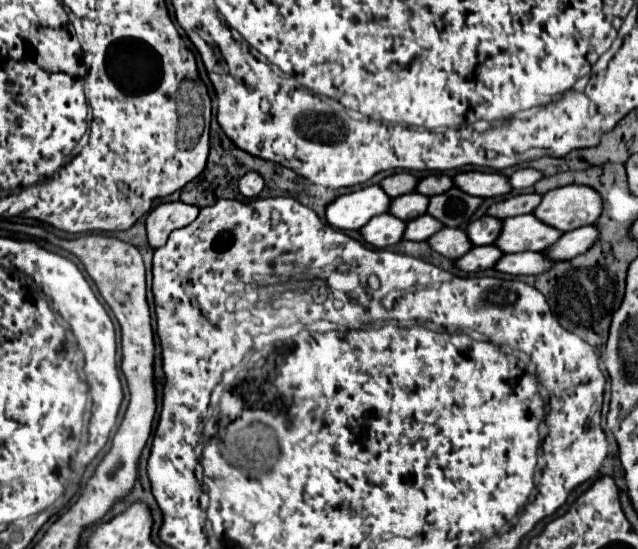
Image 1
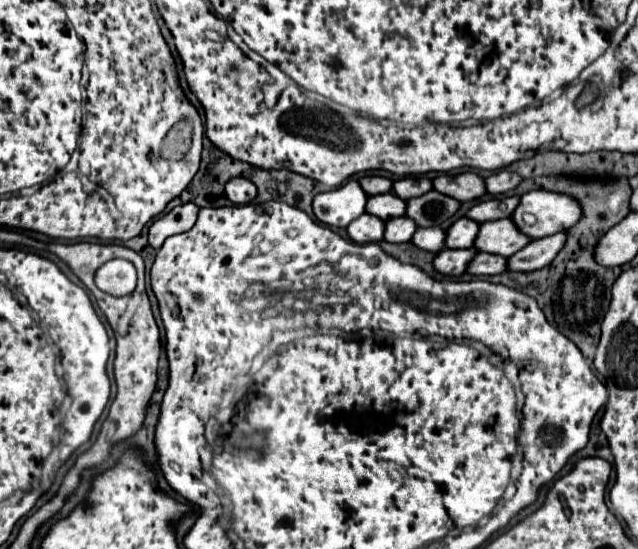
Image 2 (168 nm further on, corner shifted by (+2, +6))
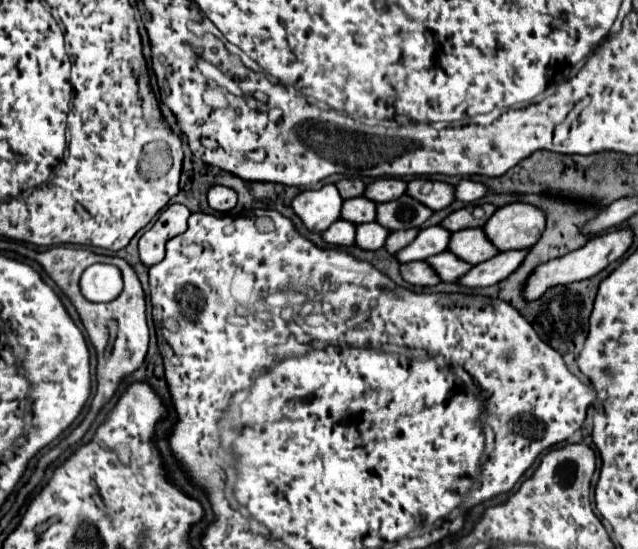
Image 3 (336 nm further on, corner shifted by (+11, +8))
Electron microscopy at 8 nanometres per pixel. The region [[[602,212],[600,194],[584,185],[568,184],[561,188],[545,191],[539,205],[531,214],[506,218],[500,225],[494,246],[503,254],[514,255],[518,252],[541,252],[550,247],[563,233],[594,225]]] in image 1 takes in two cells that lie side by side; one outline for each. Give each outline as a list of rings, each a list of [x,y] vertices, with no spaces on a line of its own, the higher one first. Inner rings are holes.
[[[568,184],[545,191],[532,213],[542,224],[566,233],[594,225],[600,212],[602,202],[598,192],[584,185]]]
[[[533,213],[506,218],[500,225],[494,246],[503,254],[541,252],[550,247],[564,232],[542,224]]]

